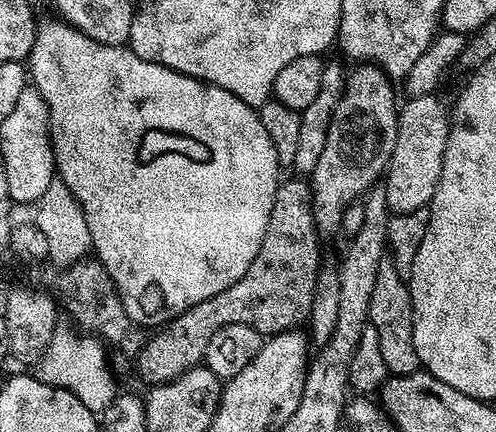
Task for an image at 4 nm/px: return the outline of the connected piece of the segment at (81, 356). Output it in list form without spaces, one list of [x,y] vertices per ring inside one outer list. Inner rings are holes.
[[[57,330],[53,334],[49,346],[38,361],[37,375],[44,384],[69,390],[77,398],[81,398],[88,410],[99,414],[110,406],[112,398],[117,394],[115,380],[111,377],[111,368],[107,365],[108,349],[104,341],[94,335],[75,332]]]

